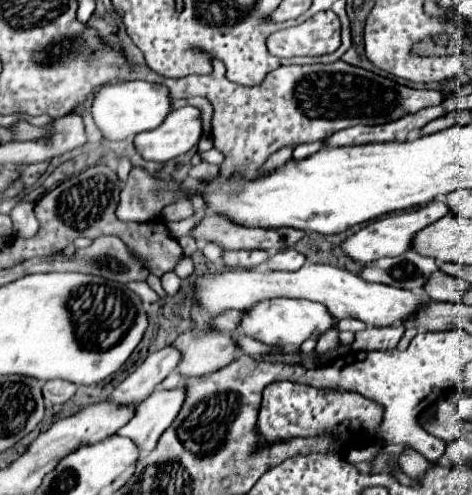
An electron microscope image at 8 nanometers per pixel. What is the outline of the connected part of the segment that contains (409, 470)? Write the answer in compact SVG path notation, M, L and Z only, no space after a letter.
M406 450L402 456L400 456L400 466L402 466L402 472L404 474L408 474L410 478L422 478L430 468L432 468L432 464L422 456L422 454L418 454L416 450Z

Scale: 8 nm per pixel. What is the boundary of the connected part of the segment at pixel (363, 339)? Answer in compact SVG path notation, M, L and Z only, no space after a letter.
M370 326L356 332L356 350L394 350L404 334L404 326Z

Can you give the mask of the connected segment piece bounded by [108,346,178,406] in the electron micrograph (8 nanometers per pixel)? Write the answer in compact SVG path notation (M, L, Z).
M172 346L154 352L128 378L124 378L124 382L120 382L114 388L108 402L114 402L118 406L140 404L176 368L176 364L178 364L178 350L174 350Z

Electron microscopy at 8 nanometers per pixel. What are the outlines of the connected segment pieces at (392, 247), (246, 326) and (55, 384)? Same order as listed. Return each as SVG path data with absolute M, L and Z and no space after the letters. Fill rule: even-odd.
M430 202L418 210L410 210L410 212L400 212L400 214L388 214L384 218L378 218L374 222L370 222L368 226L364 226L362 230L358 230L356 234L352 234L350 238L346 238L340 246L338 246L338 254L340 256L348 256L350 260L362 264L362 266L368 266L370 262L374 260L380 260L380 258L386 258L386 256L398 256L402 252L406 252L410 248L410 238L426 228L428 224L440 220L442 216L446 216L448 212L448 204L444 202Z
M272 298L262 300L246 310L242 316L240 328L246 336L276 348L292 348L298 350L300 344L308 338L318 338L322 332L332 328L332 316L326 312L326 306L310 300L292 300L292 298Z
M48 380L42 388L44 398L52 404L64 404L76 394L76 384L70 384L66 380Z

